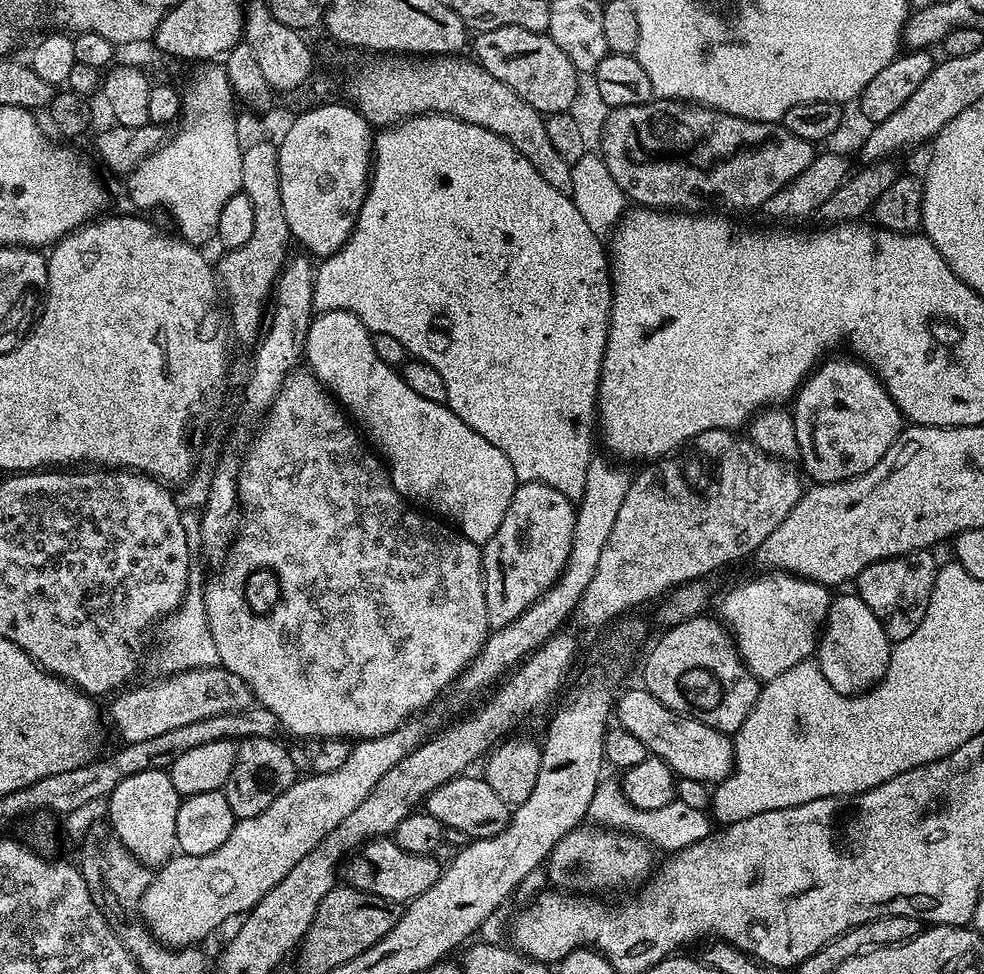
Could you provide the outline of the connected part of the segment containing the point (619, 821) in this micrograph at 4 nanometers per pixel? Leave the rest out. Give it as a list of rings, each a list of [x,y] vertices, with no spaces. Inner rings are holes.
[[[605,779],[595,790],[595,796],[588,807],[589,819],[601,827],[631,832],[647,841],[653,847],[659,846],[665,852],[680,851],[694,842],[711,835],[712,822],[705,811],[691,809],[681,800],[674,800],[658,810],[638,810],[625,798],[623,787],[612,780]],[[593,819],[593,820],[592,820]]]

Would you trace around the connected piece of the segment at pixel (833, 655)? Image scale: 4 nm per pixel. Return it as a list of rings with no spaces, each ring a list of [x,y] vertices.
[[[859,594],[851,595],[837,595],[829,605],[828,616],[824,619],[814,653],[815,663],[820,665],[822,674],[826,674],[826,682],[830,682],[830,686],[834,686],[834,690],[843,696],[859,696],[875,688],[876,683],[886,674],[892,653],[892,644],[886,630],[882,630],[882,622],[874,618],[874,610],[862,602]]]

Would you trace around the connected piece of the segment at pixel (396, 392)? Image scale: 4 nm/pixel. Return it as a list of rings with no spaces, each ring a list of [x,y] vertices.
[[[339,308],[313,315],[302,353],[307,371],[317,376],[366,436],[368,431],[367,439],[382,457],[394,490],[398,490],[400,496],[416,506],[429,504],[433,513],[455,525],[463,536],[470,538],[470,542],[484,545],[494,538],[494,530],[502,526],[502,518],[506,518],[506,506],[510,506],[514,498],[518,481],[514,466],[510,466],[510,458],[506,458],[498,446],[490,446],[482,434],[470,430],[470,426],[466,426],[466,422],[462,422],[462,418],[458,418],[458,414],[454,414],[447,403],[430,402],[414,394],[414,390],[406,386],[403,375],[393,365],[382,362],[378,354],[374,354],[372,337],[373,333],[352,312],[344,312]]]

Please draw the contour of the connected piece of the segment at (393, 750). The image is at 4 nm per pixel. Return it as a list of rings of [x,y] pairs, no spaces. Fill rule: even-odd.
[[[424,718],[405,720],[390,734],[353,743],[346,762],[330,774],[308,774],[297,779],[262,814],[237,820],[230,838],[218,850],[201,856],[177,854],[167,864],[159,865],[140,899],[140,913],[152,935],[169,948],[187,948],[231,916],[247,914],[342,818],[358,810],[362,798],[378,786],[378,778],[386,770],[398,766],[406,754],[424,743],[429,735],[428,724],[420,719]]]

